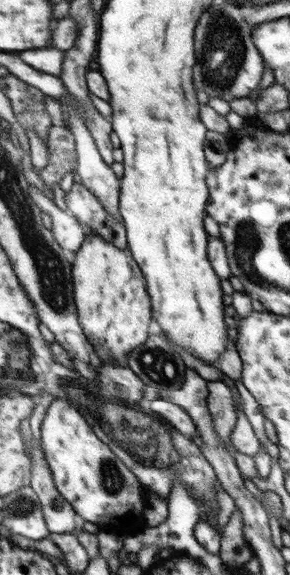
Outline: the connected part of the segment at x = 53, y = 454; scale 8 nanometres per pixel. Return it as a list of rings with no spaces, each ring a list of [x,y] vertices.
[[[55,398],[48,407],[41,424],[41,441],[43,454],[49,463],[55,486],[68,500],[74,511],[86,521],[100,527],[110,525],[110,515],[120,519],[134,519],[142,515],[142,485],[134,477],[134,472],[128,465],[124,465],[116,455],[110,451],[109,443],[102,443],[101,438],[94,433],[86,419],[66,400]]]

